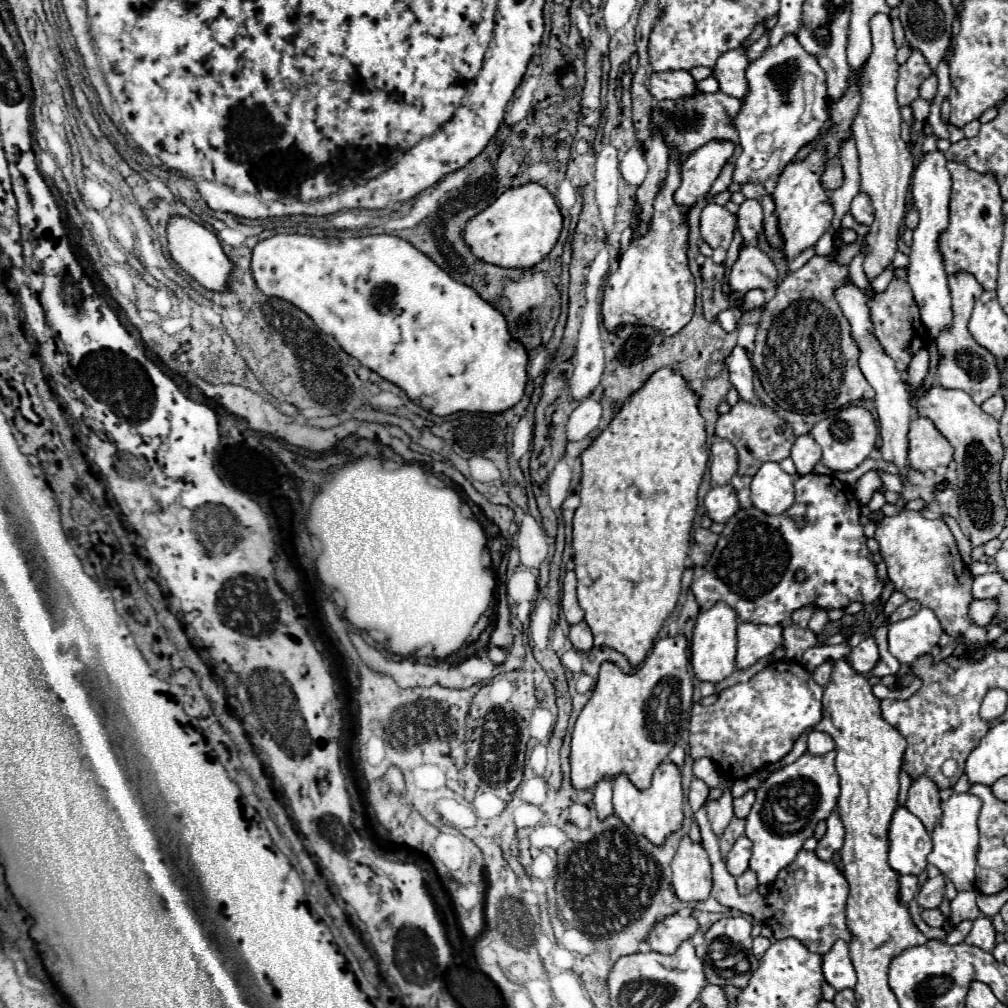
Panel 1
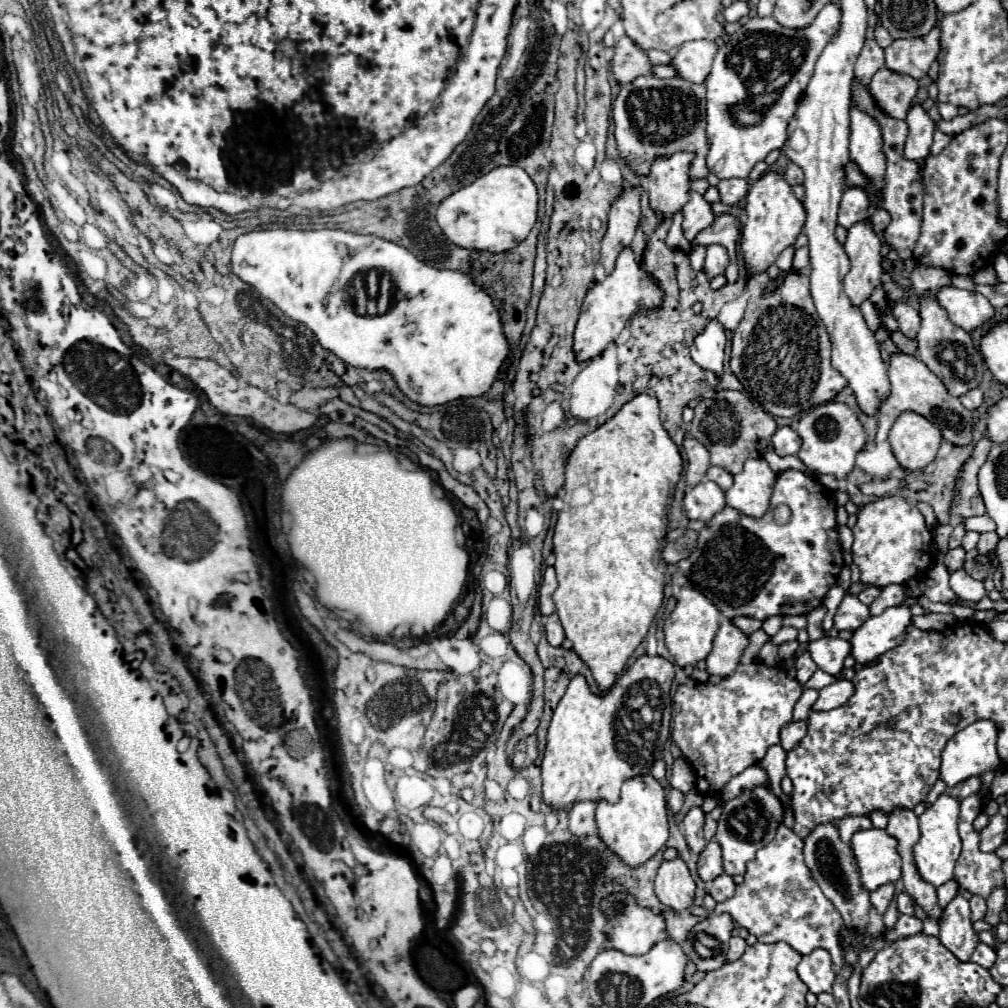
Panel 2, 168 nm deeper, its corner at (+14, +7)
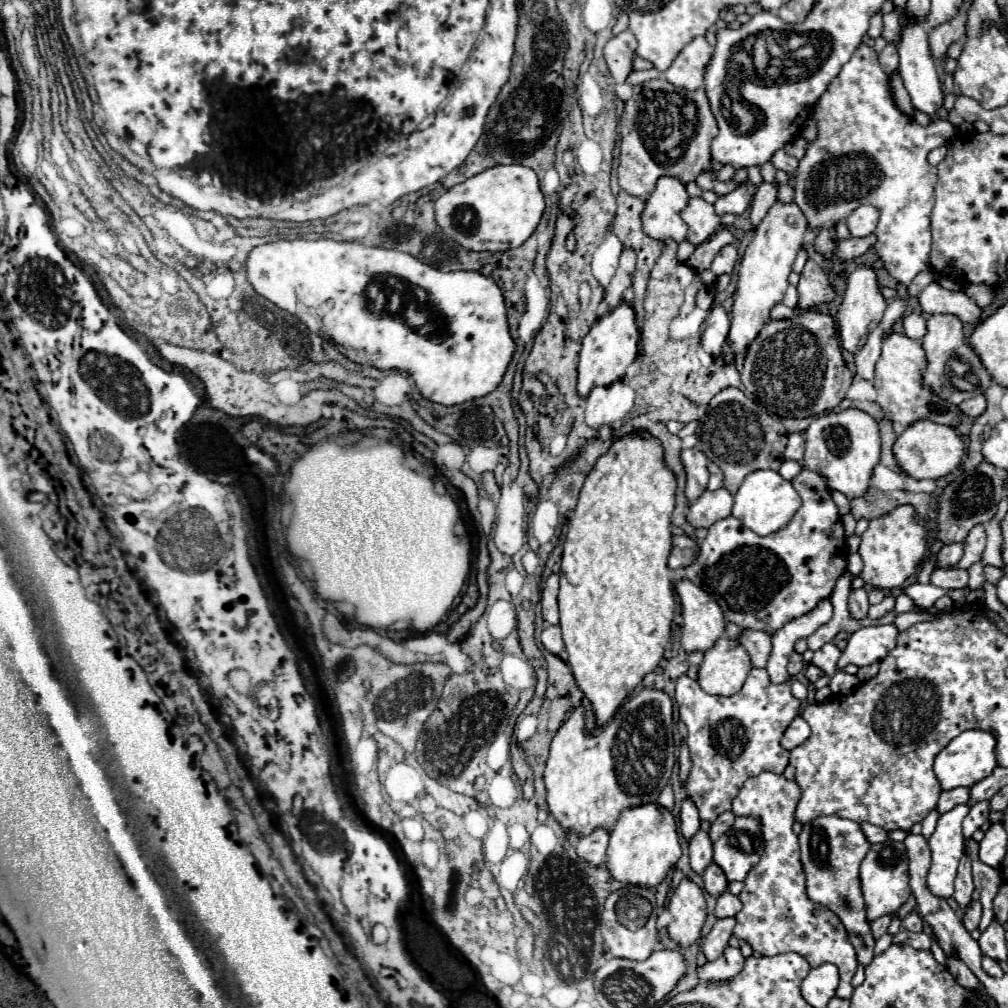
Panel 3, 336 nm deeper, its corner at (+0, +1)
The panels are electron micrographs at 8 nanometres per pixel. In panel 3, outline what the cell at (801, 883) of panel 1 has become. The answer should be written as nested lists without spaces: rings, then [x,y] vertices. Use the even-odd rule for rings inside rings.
[[[762,772],[750,778],[740,788],[732,802],[736,816],[756,816],[762,830],[764,848],[758,864],[748,872],[744,888],[738,894],[742,910],[736,914],[734,936],[748,942],[754,952],[762,956],[776,956],[784,952],[796,952],[808,960],[812,968],[822,964],[834,964],[840,972],[840,986],[836,998],[848,1000],[852,996],[852,976],[858,968],[856,952],[848,942],[848,932],[836,914],[826,906],[812,902],[806,896],[806,876],[800,864],[798,836],[792,832],[794,810],[800,800],[800,786],[782,774]]]

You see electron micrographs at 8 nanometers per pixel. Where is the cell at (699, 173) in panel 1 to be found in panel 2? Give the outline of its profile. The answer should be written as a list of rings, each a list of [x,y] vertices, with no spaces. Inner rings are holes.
[[[676,152],[672,156],[658,158],[646,178],[646,192],[650,206],[658,208],[664,216],[678,212],[690,192],[690,166],[694,152]]]

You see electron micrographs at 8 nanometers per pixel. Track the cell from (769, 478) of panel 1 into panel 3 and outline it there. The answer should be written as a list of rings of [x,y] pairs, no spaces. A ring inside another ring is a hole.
[[[756,470],[756,474],[748,474],[748,478],[744,478],[738,492],[734,494],[732,516],[738,518],[752,532],[760,536],[768,536],[784,528],[792,520],[800,504],[802,504],[800,496],[794,490],[792,482],[784,480],[776,470]]]

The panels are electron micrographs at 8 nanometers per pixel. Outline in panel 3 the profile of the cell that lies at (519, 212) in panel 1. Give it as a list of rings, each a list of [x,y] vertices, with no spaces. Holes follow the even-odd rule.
[[[498,164],[452,186],[434,202],[434,210],[442,232],[466,250],[502,252],[522,246],[532,236],[544,212],[544,196],[532,168]]]

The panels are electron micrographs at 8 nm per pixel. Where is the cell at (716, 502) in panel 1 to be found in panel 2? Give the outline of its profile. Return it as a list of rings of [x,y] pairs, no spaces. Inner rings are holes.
[[[702,480],[698,486],[690,488],[684,498],[686,516],[690,520],[704,520],[708,522],[716,512],[726,506],[724,492],[712,480]]]

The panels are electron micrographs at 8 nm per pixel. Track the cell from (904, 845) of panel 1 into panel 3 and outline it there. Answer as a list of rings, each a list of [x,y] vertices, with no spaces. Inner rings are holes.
[[[886,840],[882,844],[872,844],[870,852],[866,854],[864,862],[860,864],[860,890],[866,908],[866,920],[872,922],[880,916],[892,916],[908,898],[908,856],[902,842]]]

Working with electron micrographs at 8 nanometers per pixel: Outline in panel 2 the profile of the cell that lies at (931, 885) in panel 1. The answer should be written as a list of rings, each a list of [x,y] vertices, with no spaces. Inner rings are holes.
[[[902,892],[898,894],[898,912],[900,914],[912,914],[914,912],[914,902],[912,902],[912,896]]]

